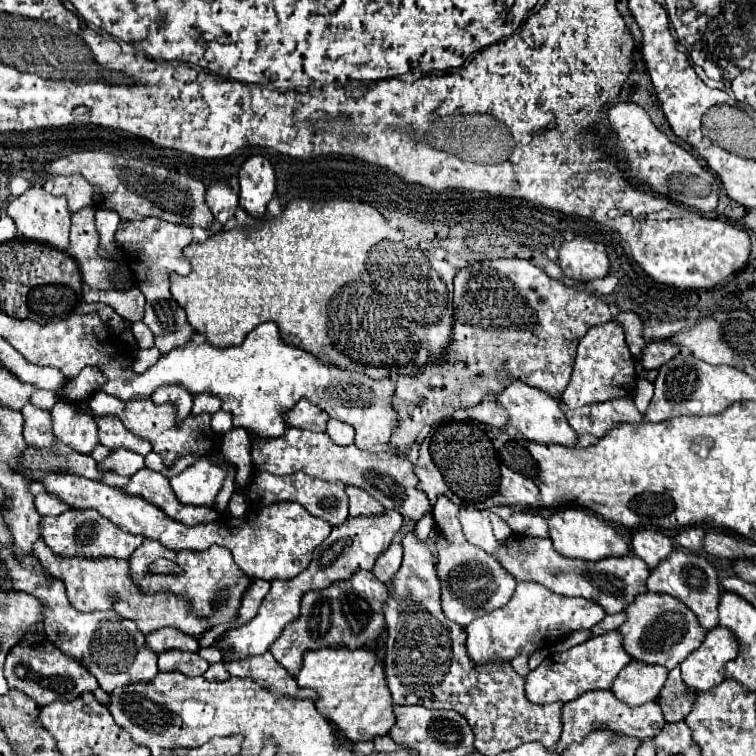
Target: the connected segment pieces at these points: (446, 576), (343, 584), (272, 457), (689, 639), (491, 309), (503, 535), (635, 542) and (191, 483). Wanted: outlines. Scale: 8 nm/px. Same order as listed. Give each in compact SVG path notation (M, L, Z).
M438 497L432 515L436 523L434 525L436 537L438 537L436 567L438 567L438 577L442 581L442 611L450 621L466 627L472 619L504 607L516 589L516 581L510 577L510 573L504 571L504 567L494 557L490 557L486 551L464 539L458 521L458 505L454 505L446 497Z
M358 571L348 581L336 581L326 589L308 591L302 597L300 617L288 623L270 647L274 659L290 673L298 675L306 651L318 651L322 647L346 647L360 649L370 641L376 641L384 629L384 605L388 599L388 587L374 577L372 571Z
M290 427L286 435L278 439L258 439L252 445L252 463L260 471L268 471L274 475L286 475L304 471L310 477L318 477L324 481L342 481L346 485L360 487L368 491L374 499L378 499L384 509L394 509L402 513L404 519L418 521L426 511L430 511L428 497L416 489L418 479L414 477L412 463L406 457L394 453L370 453L362 451L356 445L340 447L332 443L326 433L312 433L306 429Z
M650 591L634 599L634 603L626 611L626 621L618 627L618 631L622 633L622 647L634 661L662 665L666 669L680 665L684 657L696 651L706 637L706 631L700 627L696 615L688 607L684 607L682 601L672 599L666 593Z
M490 259L468 265L454 279L454 333L448 345L446 359L430 359L422 375L400 377L397 380L392 397L392 409L396 411L396 429L390 447L398 451L408 451L416 445L418 435L434 421L450 419L456 411L470 409L490 393L498 395L498 391L502 391L502 387L506 385L504 381L496 379L496 369L500 365L504 365L510 375L524 381L526 385L542 389L556 399L562 399L562 393L570 381L572 363L580 339L590 327L602 325L612 319L610 303L614 301L612 294L598 299L586 291L578 291L576 287L566 287L564 283L550 279L540 267L524 259Z
M492 515L492 527L494 527L494 535L496 535L496 539L500 539L500 541L506 541L506 539L512 535L510 527L506 525L506 521L502 521L502 519L496 517L496 515Z
M638 531L632 537L632 553L636 557L642 557L650 571L654 565L664 561L672 551L674 551L672 541L660 531Z
M201 457L182 473L171 478L170 485L180 503L194 507L214 507L224 477L224 468L212 463L208 457Z

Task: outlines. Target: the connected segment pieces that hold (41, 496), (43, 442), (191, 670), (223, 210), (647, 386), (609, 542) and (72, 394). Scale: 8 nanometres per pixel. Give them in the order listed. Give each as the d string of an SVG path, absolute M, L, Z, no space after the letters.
M38 493L34 497L34 505L36 505L36 511L44 517L44 515L60 515L68 509L66 503L62 503L60 499L56 499L54 495L48 495L48 493Z
M26 405L24 411L24 439L36 449L52 449L54 435L50 431L50 411Z
M166 651L158 655L158 669L160 671L178 671L186 677L202 675L208 669L208 661L204 661L198 653L186 651Z
M212 185L206 191L206 205L210 207L212 215L216 221L220 221L222 225L230 223L230 219L234 217L236 209L238 209L238 195L232 193L232 189L228 185Z
M636 379L636 389L634 389L634 403L638 407L640 413L644 413L650 405L650 399L652 399L652 383L648 379Z
M566 507L558 509L548 517L548 527L550 527L550 539L552 545L558 553L578 557L584 561L600 561L604 557L624 557L630 553L630 547L626 541L608 525L604 519L576 507Z
M86 367L80 371L80 375L76 379L64 383L62 395L70 403L82 403L82 401L88 401L100 389L100 385L104 381L106 381L106 377L96 367Z

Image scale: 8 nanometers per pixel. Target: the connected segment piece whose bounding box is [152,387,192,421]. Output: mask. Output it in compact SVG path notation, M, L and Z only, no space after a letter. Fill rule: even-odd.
M160 387L158 391L154 391L152 401L158 405L164 403L172 403L176 409L176 419L184 419L190 415L192 409L192 395L184 389L184 387Z

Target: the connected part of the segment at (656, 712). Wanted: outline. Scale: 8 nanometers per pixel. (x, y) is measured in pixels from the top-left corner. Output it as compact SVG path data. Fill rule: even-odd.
M588 691L588 693L580 695L578 699L574 699L574 703L566 703L562 707L562 723L564 723L562 737L560 737L558 745L552 749L556 753L562 753L564 747L568 747L570 743L580 743L598 725L608 725L614 731L622 731L624 735L638 737L638 739L654 737L666 725L658 701L646 703L646 705L640 705L640 707L628 707L626 703L616 699L610 691Z

